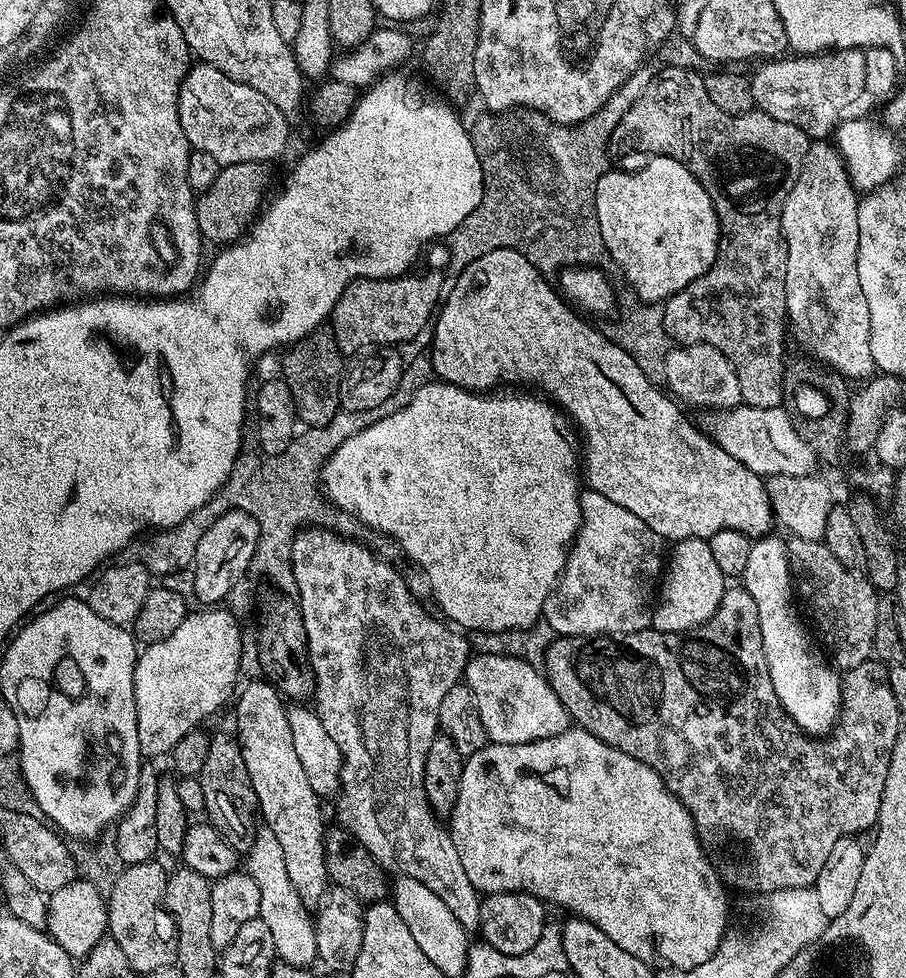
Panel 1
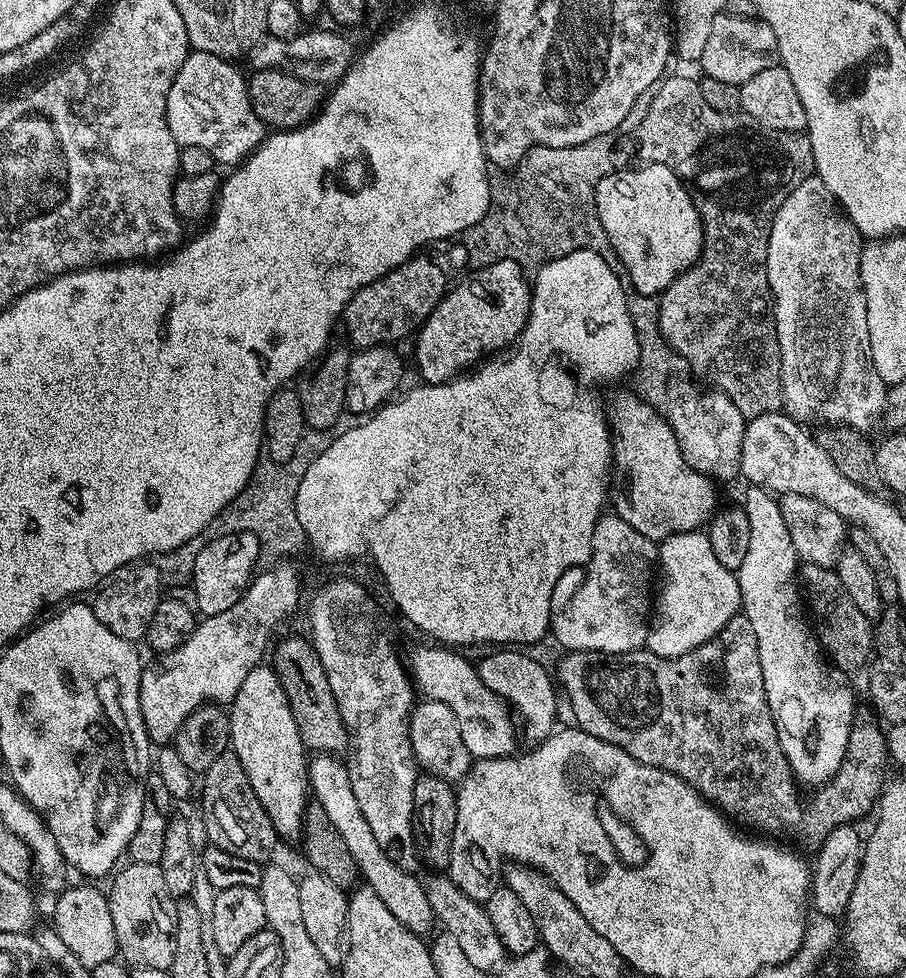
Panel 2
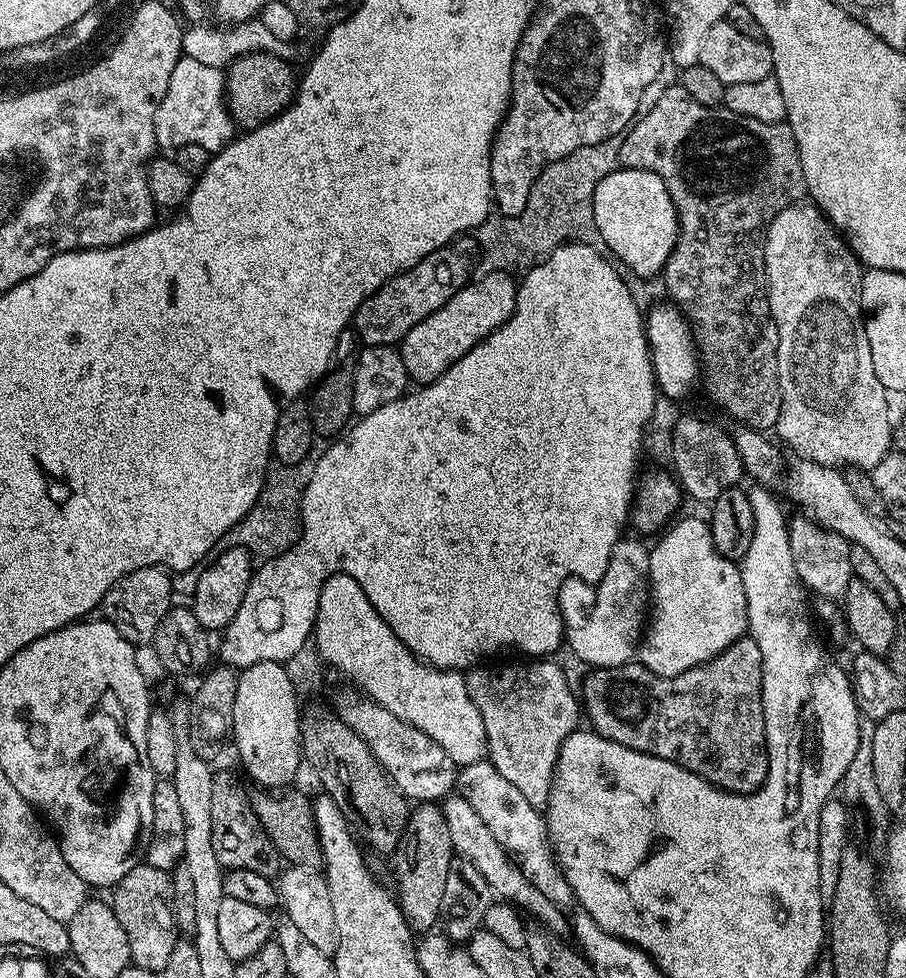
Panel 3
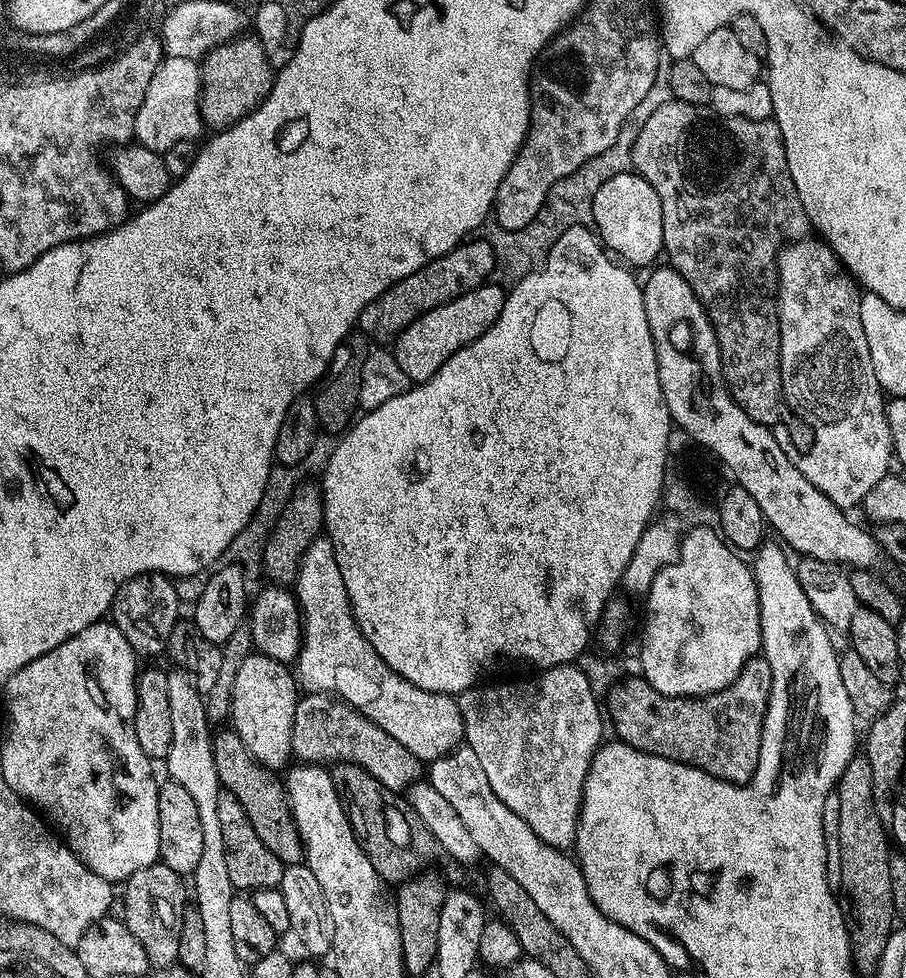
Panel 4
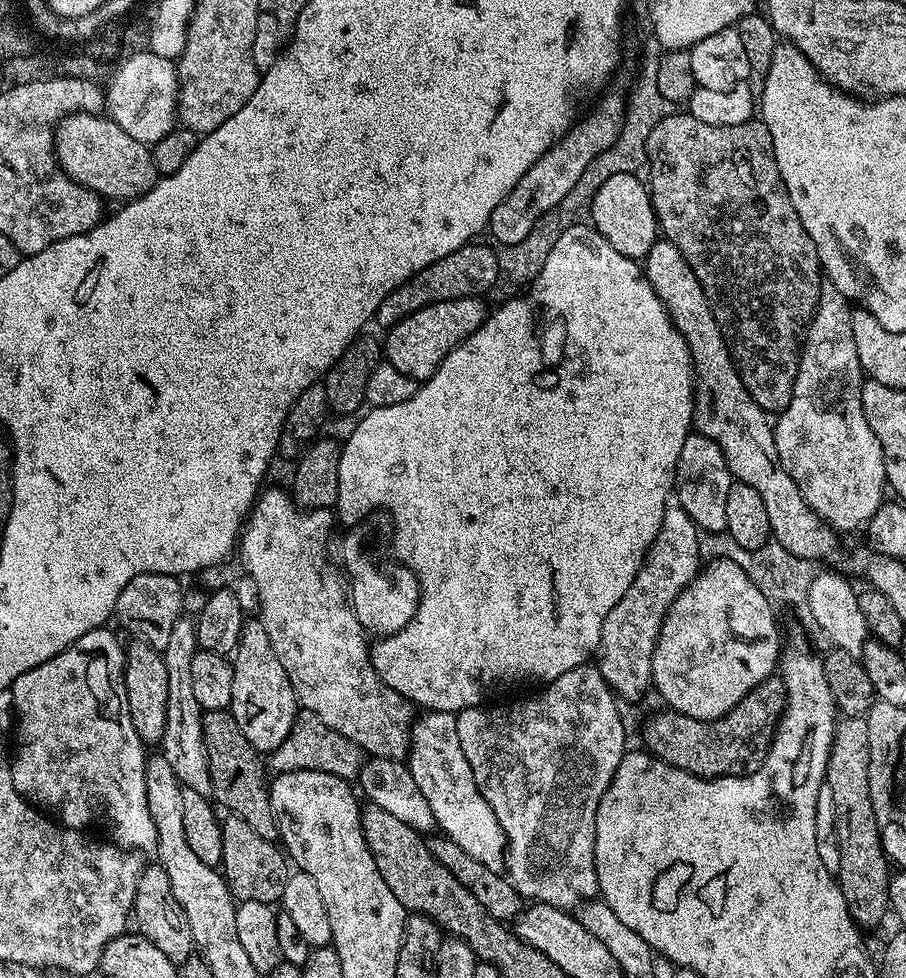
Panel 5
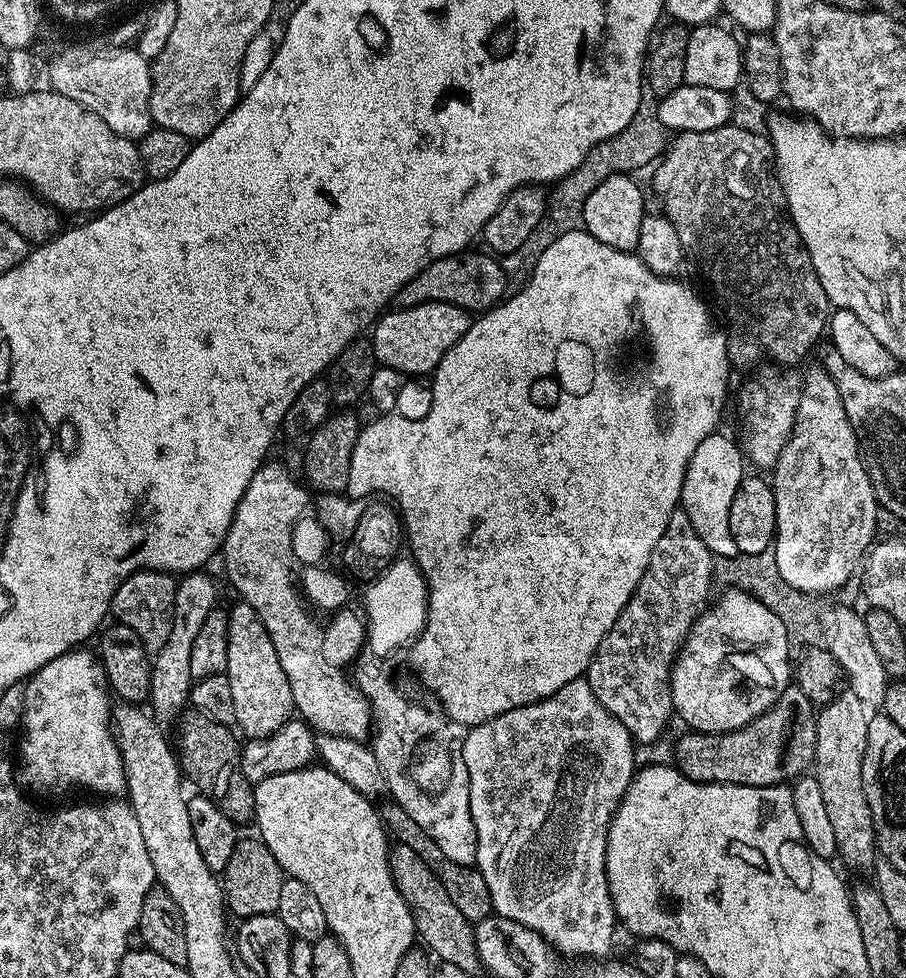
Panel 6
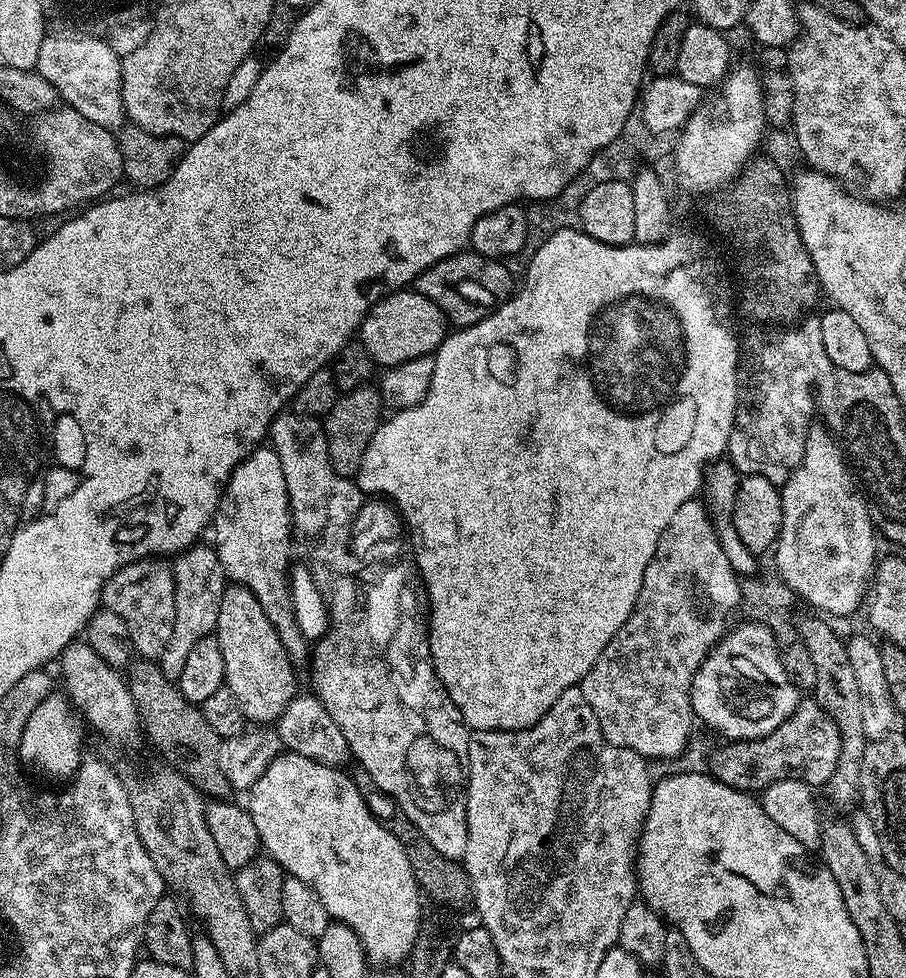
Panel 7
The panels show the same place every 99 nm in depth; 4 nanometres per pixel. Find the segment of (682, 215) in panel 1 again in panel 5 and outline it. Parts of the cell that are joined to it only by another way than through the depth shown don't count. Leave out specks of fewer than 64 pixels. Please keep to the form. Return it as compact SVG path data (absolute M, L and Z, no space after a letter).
M630 173L608 178L593 196L590 224L602 234L602 238L606 238L606 242L610 242L610 246L614 246L618 254L637 262L643 261L650 246L654 246L658 239L656 211L647 183L639 175Z

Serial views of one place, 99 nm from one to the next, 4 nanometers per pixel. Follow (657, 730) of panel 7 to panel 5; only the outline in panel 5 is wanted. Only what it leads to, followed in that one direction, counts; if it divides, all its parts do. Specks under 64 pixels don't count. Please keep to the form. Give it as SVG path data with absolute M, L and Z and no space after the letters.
M669 506L664 511L662 526L654 542L644 555L644 564L626 594L618 598L618 606L606 614L602 634L594 653L594 663L602 678L611 686L621 701L640 700L652 684L652 659L654 646L662 622L678 594L695 578L702 567L700 532L696 524L679 506Z

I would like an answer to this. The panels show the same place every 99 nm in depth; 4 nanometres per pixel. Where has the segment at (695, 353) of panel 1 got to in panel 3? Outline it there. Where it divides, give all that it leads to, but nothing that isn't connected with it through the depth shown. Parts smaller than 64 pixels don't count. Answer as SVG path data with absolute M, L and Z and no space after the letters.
M681 415L677 419L674 430L670 433L672 440L672 464L674 475L696 502L711 502L718 498L728 488L737 487L745 475L740 455L736 449L735 439L728 436L716 424L703 420L700 416Z

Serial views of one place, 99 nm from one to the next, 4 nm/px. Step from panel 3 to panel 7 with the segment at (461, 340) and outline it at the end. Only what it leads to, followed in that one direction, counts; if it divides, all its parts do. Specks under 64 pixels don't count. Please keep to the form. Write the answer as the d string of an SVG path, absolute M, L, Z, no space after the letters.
M401 290L385 294L366 314L358 329L359 343L363 344L377 365L393 368L402 362L410 362L414 358L431 356L439 348L444 337L449 335L450 325L444 318L444 312L434 302L430 302L415 290Z

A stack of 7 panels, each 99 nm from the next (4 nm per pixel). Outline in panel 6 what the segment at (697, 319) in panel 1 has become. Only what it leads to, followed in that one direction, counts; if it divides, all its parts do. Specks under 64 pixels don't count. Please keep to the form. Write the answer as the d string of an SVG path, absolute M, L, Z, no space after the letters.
M729 122L723 128L706 130L705 132L680 132L667 145L666 151L660 156L655 165L656 177L652 184L656 187L656 192L660 195L660 200L664 203L663 215L667 216L669 222L678 230L678 238L682 242L685 253L689 257L696 259L696 264L700 267L702 275L708 279L708 284L712 287L712 292L716 295L716 300L720 303L720 308L724 311L723 323L726 325L726 335L728 337L728 363L733 369L748 368L752 370L761 362L771 362L777 366L796 366L808 356L808 351L820 340L820 335L825 335L830 319L830 305L826 298L826 290L822 290L822 282L818 282L818 274L810 262L810 254L798 234L798 230L792 221L792 215L788 212L786 194L780 185L780 177L774 171L774 153L772 151L772 141L762 133L751 133L736 127Z

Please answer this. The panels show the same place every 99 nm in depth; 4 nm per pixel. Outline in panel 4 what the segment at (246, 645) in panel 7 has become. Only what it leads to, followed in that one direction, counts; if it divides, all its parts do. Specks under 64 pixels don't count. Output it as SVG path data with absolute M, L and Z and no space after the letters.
M253 651L238 669L232 692L231 727L242 738L246 750L263 768L287 769L292 755L294 710L298 699L298 680L285 661Z

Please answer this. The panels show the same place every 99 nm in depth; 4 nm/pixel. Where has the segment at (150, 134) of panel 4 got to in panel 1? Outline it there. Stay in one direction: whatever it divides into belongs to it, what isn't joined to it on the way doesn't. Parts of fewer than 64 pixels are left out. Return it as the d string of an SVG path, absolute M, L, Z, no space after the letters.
M203 62L193 63L184 75L178 114L189 145L206 150L222 166L255 160L272 162L288 144L290 121L270 98Z

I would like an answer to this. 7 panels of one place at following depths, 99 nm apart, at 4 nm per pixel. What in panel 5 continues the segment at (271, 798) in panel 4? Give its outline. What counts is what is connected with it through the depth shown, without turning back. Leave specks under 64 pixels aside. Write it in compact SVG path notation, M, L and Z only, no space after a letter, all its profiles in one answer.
M231 711L223 712L204 712L204 745L206 746L206 754L208 755L208 769L210 770L210 782L212 783L211 799L225 813L242 818L242 822L246 822L257 832L262 834L262 838L275 841L278 833L276 831L276 819L272 813L270 806L270 798L268 797L269 781L264 780L264 768L266 772L266 764L262 761L261 753L257 752L254 746L250 746L250 742L246 742L246 734L242 734L242 730L238 727L238 722L234 722Z

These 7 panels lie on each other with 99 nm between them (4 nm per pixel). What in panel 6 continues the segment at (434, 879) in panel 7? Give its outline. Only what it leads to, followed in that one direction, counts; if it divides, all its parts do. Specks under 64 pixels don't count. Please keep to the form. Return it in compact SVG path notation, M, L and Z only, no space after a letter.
M395 802L387 803L384 805L381 803L378 811L389 837L397 843L410 846L410 850L414 850L414 854L418 854L418 858L422 858L422 862L426 862L426 866L430 866L434 874L438 874L442 886L446 886L446 894L450 894L454 906L462 910L465 918L475 922L493 915L490 890L486 888L486 878L482 878L480 869L470 864L450 862L450 858L446 858L446 854L438 850L438 842L434 842L434 838L430 838L430 834L426 834L426 830L422 830L422 826L418 826L418 822L414 822L414 818L410 818L406 810L402 810L402 806L398 806Z

